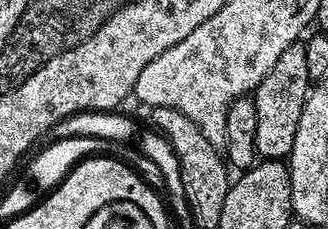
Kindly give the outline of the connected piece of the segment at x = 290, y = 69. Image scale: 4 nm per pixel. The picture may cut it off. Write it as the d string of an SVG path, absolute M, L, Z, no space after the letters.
M296 41L278 56L278 64L266 72L266 76L254 91L254 101L258 112L256 129L256 152L264 160L284 160L291 155L294 136L298 132L298 120L310 93L310 79L306 68L306 45Z

